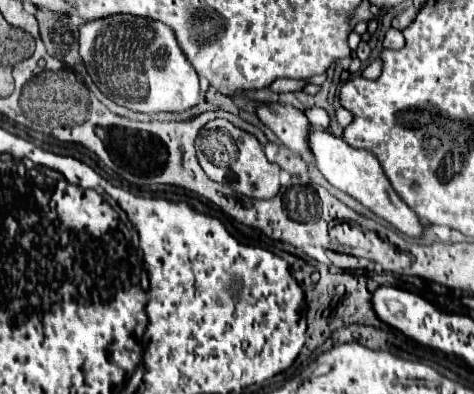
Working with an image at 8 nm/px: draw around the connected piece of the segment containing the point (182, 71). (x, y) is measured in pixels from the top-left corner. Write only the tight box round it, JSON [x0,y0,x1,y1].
[80,16,200,112]

